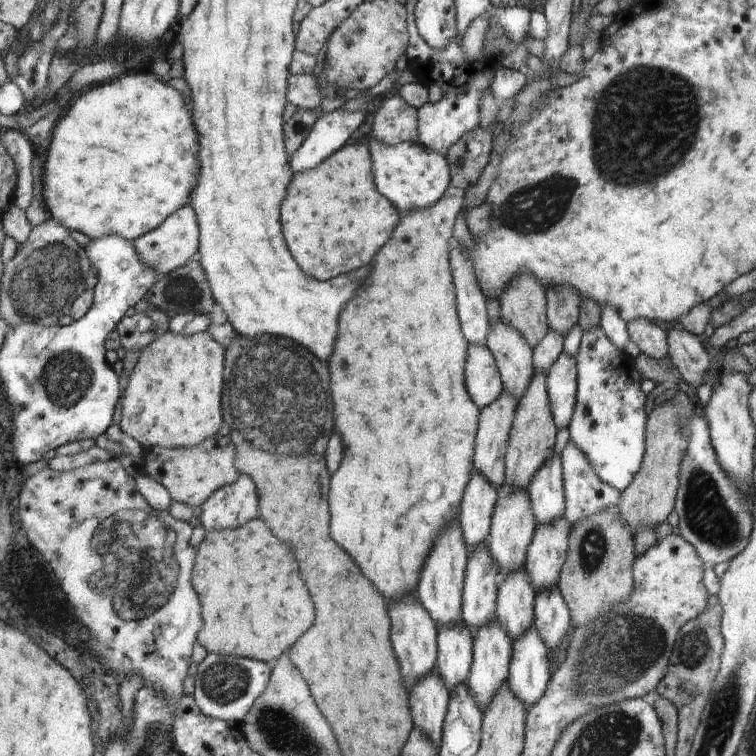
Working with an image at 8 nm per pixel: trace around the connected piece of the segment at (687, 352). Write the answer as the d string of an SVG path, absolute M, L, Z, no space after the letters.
M677 324L666 327L667 356L681 374L682 386L694 392L712 366L712 357L695 334Z

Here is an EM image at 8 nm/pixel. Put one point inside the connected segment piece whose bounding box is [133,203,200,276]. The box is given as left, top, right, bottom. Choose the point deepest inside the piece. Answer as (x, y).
(177, 240)

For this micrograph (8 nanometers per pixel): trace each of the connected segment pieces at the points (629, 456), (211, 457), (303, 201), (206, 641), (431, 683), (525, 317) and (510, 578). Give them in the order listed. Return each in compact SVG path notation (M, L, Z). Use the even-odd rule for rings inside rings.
M600 325L583 331L581 343L575 356L577 362L577 403L569 420L570 439L590 460L597 475L622 492L640 470L645 453L646 412L644 392L640 390L642 376L634 370L634 362L622 358L622 351L607 337Z
M228 435L213 436L190 448L144 448L141 470L165 485L173 500L194 509L201 506L219 488L236 482L238 470L234 468L234 454L234 444Z
M344 145L314 168L294 173L280 207L287 249L308 276L330 280L368 266L401 214L376 187L369 146Z
M258 518L242 528L214 529L206 531L198 547L198 568L194 572L194 588L200 588L202 616L206 616L204 630L198 634L198 642L214 654L246 657L273 663L290 648L314 622L314 606L310 592L306 590L298 562L292 550L280 542L268 526Z
M437 669L418 679L410 688L414 727L421 728L435 742L439 752L449 706L449 693L449 686Z
M530 272L516 275L499 296L500 318L514 325L534 348L548 332L543 284Z
M526 564L504 572L504 580L497 596L496 619L517 639L533 624L536 610L536 590L526 570Z

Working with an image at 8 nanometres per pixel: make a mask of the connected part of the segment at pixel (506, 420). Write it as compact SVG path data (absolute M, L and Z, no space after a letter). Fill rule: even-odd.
M506 390L493 403L481 409L482 424L477 424L476 450L473 451L473 466L497 488L505 482L505 452L508 448L510 428L516 414L517 400Z

